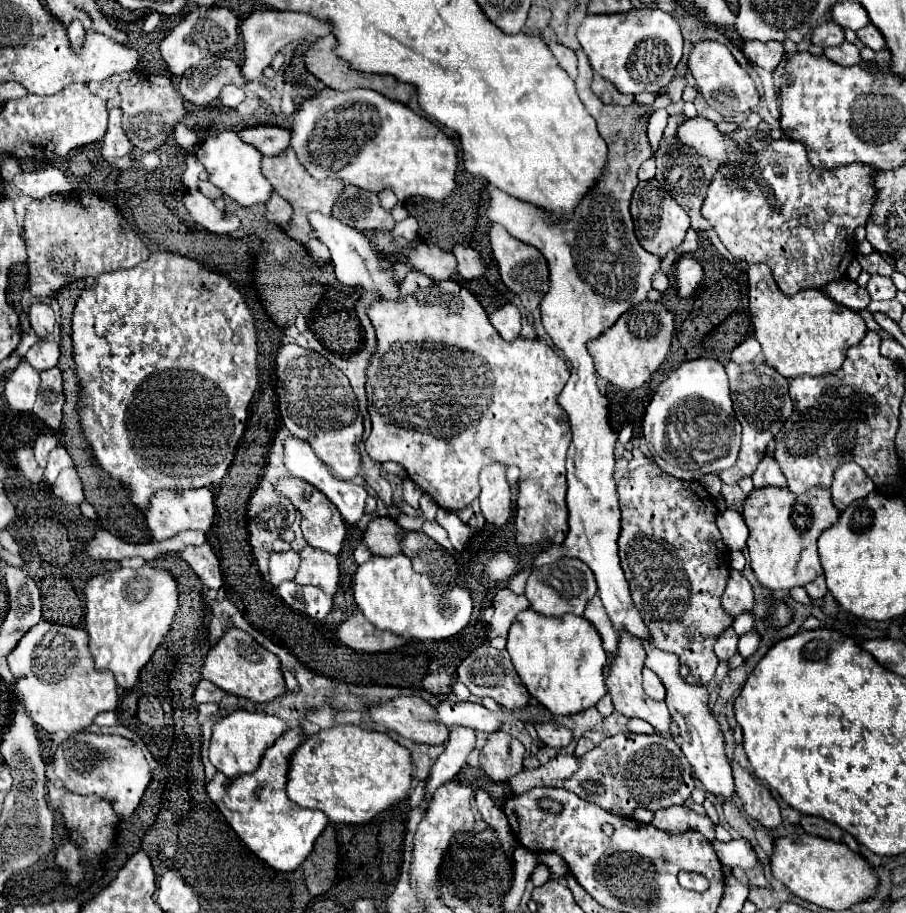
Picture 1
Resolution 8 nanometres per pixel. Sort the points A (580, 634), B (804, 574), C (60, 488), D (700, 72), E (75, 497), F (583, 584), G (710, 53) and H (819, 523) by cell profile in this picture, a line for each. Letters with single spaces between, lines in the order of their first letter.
A
B H
C E
D G
F

